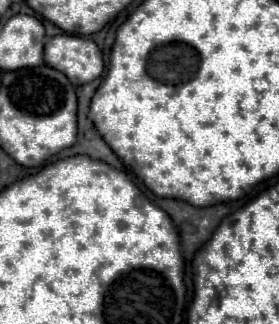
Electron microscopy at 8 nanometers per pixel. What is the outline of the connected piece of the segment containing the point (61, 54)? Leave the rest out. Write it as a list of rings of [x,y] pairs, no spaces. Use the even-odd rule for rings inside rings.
[[[58,34],[44,46],[44,62],[64,72],[74,86],[96,80],[104,70],[102,52],[90,38]]]

